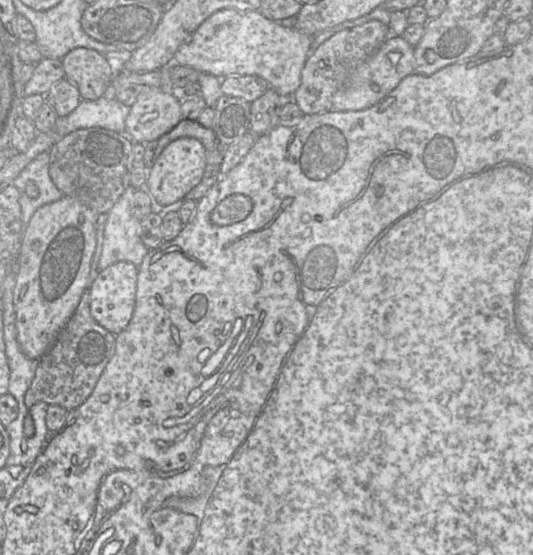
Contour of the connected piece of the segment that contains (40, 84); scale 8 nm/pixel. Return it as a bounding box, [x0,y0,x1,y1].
[24,58,65,96]

